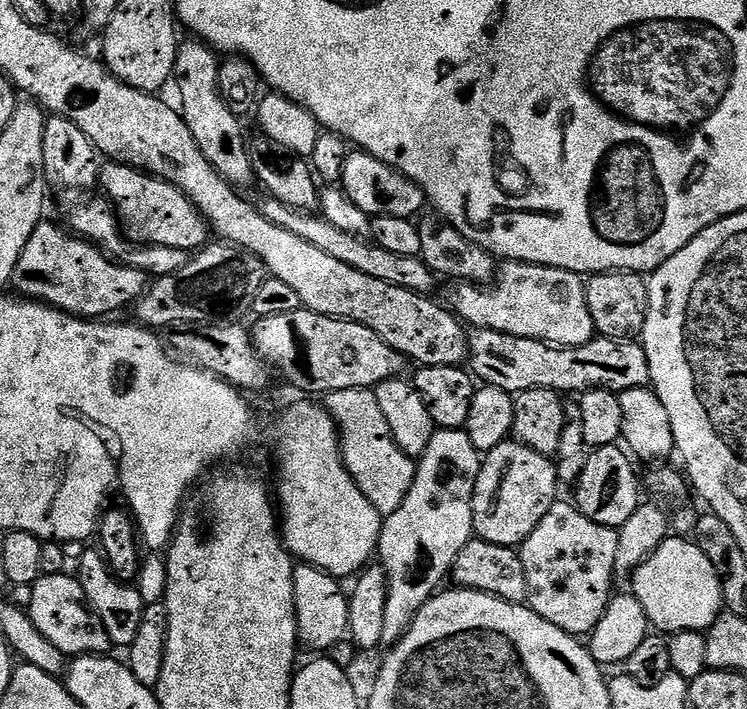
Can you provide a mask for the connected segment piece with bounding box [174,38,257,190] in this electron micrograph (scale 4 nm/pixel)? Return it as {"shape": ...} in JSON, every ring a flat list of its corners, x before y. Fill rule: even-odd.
{"shape":[[188,38,183,41,176,55,175,79,180,79,179,111,184,117,186,126,190,126,190,134,194,134,194,142,198,142,198,150,214,166,216,173,227,180,233,188,245,190,257,183,252,165,249,137,244,137,241,117,231,112,219,90,219,70,221,57,209,45,199,38]]}

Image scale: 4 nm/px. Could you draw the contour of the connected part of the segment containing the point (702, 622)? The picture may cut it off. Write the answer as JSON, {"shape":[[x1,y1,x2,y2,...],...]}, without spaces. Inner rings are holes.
{"shape":[[669,538,638,566,630,577,631,595,642,602,649,625,657,633,703,632,718,619,726,604,724,589,716,567,702,554,697,544,688,538]]}

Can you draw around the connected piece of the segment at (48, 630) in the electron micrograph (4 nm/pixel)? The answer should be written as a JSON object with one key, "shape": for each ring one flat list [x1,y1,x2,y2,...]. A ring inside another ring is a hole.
{"shape":[[61,574,58,576,41,575,31,585,32,597,26,603,26,611,34,622,38,634,50,642,50,646,58,646,65,657,94,656,109,651,110,641,102,622,88,606,88,599,82,590,79,579,75,575]]}

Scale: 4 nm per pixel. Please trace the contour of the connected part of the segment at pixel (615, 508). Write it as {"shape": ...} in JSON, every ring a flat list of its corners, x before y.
{"shape":[[616,444,589,451,586,470,582,470,578,482,574,485,574,492,576,492,574,503,577,510,586,514,590,522,620,529,626,522,626,518,630,518,630,514,634,514,634,510,638,510,642,503,640,497,642,480,641,477,640,480,636,477,635,466,637,467,633,457]]}

